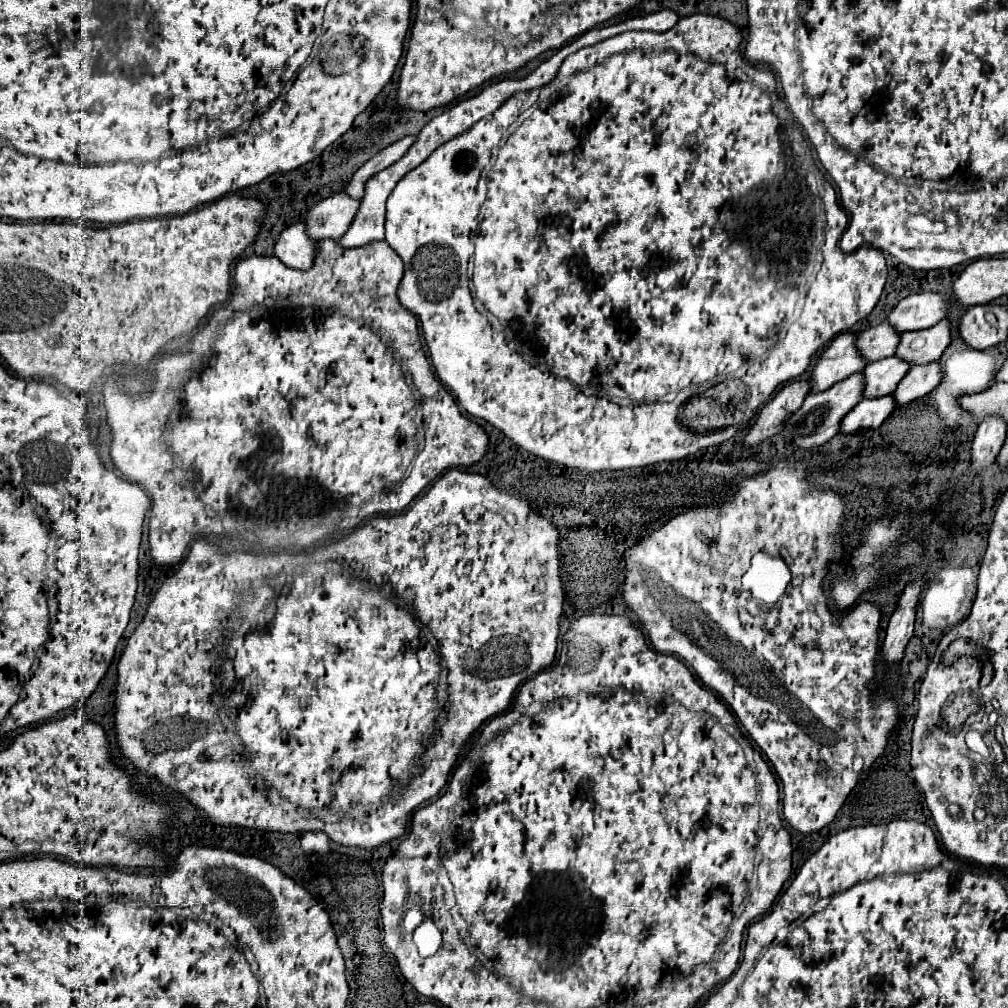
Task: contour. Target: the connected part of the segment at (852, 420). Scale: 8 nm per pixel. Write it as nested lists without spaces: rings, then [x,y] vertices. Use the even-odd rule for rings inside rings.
[[[891,394],[881,398],[865,398],[853,408],[853,412],[843,418],[841,432],[857,432],[859,428],[879,428],[895,406],[897,404]]]

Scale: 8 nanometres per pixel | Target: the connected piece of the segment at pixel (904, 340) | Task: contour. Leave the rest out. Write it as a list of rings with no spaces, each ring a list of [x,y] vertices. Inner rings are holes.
[[[945,318],[927,330],[903,332],[897,356],[909,364],[927,364],[939,360],[943,350],[951,344],[951,322]]]

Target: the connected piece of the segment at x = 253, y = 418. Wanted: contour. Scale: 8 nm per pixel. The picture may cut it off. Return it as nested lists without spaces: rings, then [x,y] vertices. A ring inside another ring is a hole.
[[[331,238],[321,240],[319,242],[319,252],[317,252],[315,264],[307,272],[287,268],[275,256],[252,255],[255,254],[245,254],[243,252],[241,256],[237,256],[233,260],[233,264],[231,264],[231,300],[225,302],[225,304],[219,304],[217,308],[213,308],[209,312],[210,321],[208,325],[202,323],[198,327],[197,332],[195,332],[196,334],[194,334],[191,342],[183,344],[183,346],[180,345],[179,348],[167,353],[167,355],[155,363],[153,384],[146,394],[135,396],[135,398],[129,396],[121,388],[121,384],[117,382],[117,376],[121,374],[121,370],[115,372],[105,382],[105,388],[103,388],[105,406],[107,406],[107,422],[109,422],[111,432],[113,432],[111,458],[113,458],[115,466],[117,466],[117,470],[127,480],[139,484],[147,492],[147,496],[151,500],[151,506],[149,506],[149,512],[147,512],[149,514],[151,556],[155,558],[157,564],[163,564],[163,566],[177,564],[181,560],[185,548],[190,546],[192,541],[199,535],[218,536],[235,534],[235,536],[241,536],[241,538],[261,540],[261,542],[267,542],[267,544],[275,544],[275,542],[279,542],[283,538],[288,538],[289,541],[294,540],[292,549],[301,550],[312,548],[318,543],[318,538],[315,538],[315,530],[313,536],[313,530],[311,531],[311,528],[317,527],[317,524],[331,526],[331,524],[337,524],[341,520],[341,516],[331,516],[331,514],[343,514],[343,512],[353,510],[353,508],[357,510],[363,502],[365,504],[361,506],[357,518],[367,518],[367,516],[389,512],[389,510],[391,512],[399,512],[399,510],[403,510],[413,500],[413,496],[419,496],[441,472],[445,472],[449,468],[471,466],[477,460],[481,460],[483,454],[487,452],[487,434],[473,420],[465,418],[457,410],[455,400],[449,396],[447,390],[443,392],[443,384],[435,376],[435,372],[433,372],[427,356],[421,350],[419,330],[417,330],[417,318],[413,316],[413,312],[409,312],[407,308],[403,308],[401,302],[399,302],[399,298],[397,298],[397,290],[399,290],[399,284],[401,284],[401,278],[403,278],[403,262],[399,260],[399,256],[383,240],[381,242],[371,242],[371,244],[361,246],[361,248],[343,248],[339,244],[339,240],[331,240]],[[393,484],[397,484],[397,490],[381,492],[383,488],[391,488]]]

